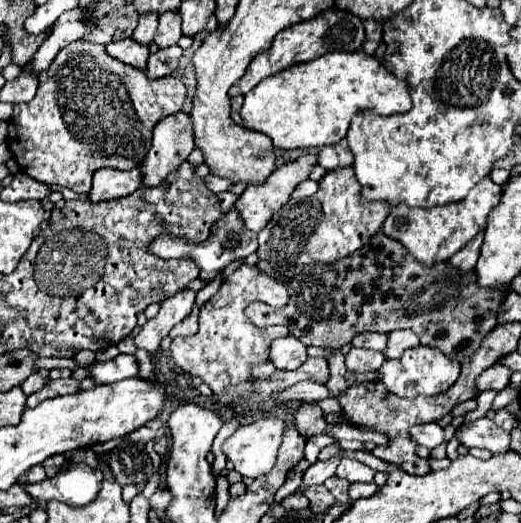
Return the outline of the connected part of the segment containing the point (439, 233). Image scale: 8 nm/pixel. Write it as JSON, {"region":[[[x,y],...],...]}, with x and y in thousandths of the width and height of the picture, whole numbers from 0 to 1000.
{"region":[[[929,338],[894,380],[879,388],[860,388],[829,400],[787,400],[779,392],[749,396],[749,411],[741,415],[733,442],[737,449],[768,461],[791,491],[798,491],[814,507],[833,507],[860,499],[871,484],[879,484],[898,461],[906,461],[921,442],[933,438],[933,419],[944,400],[960,388],[964,358],[944,350],[940,338]]]}

